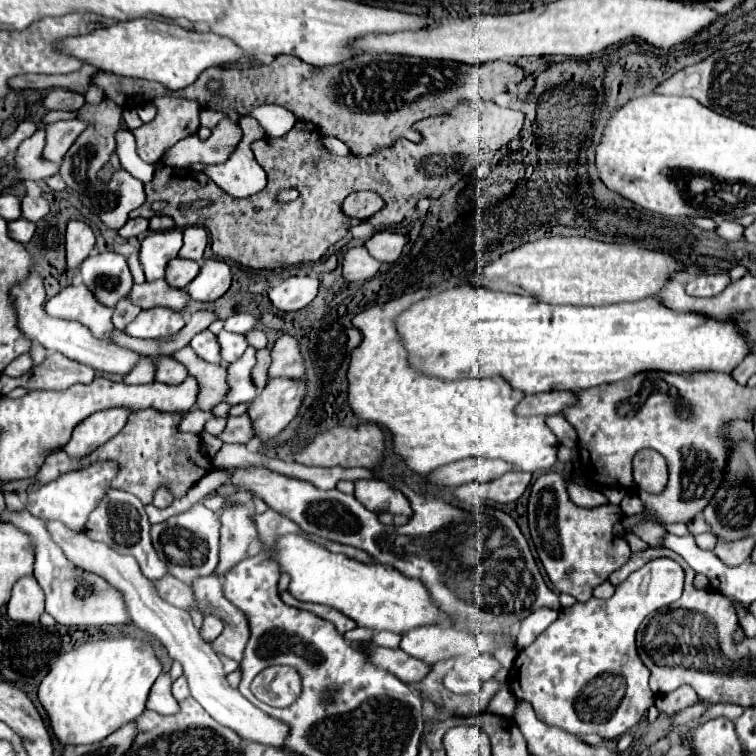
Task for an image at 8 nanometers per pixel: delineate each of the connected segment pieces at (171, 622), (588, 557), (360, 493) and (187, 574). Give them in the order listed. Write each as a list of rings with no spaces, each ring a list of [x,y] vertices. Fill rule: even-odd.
[[[48,520],[46,522],[46,530],[50,532],[52,540],[62,548],[64,556],[70,562],[74,562],[76,566],[80,566],[84,570],[100,574],[112,586],[116,586],[116,590],[120,590],[124,594],[124,600],[126,600],[132,624],[136,624],[144,632],[156,636],[166,646],[170,658],[178,660],[184,666],[184,674],[188,678],[188,686],[190,686],[192,698],[216,722],[220,722],[222,726],[232,728],[234,732],[238,732],[248,742],[260,742],[260,744],[284,748],[284,734],[288,732],[288,726],[284,726],[282,722],[276,722],[274,718],[270,718],[268,714],[264,714],[262,710],[258,710],[256,706],[252,706],[238,690],[230,688],[220,658],[216,656],[216,652],[212,650],[212,646],[206,644],[200,638],[198,630],[192,626],[190,614],[184,612],[184,610],[180,610],[180,608],[174,608],[168,602],[164,602],[158,596],[156,586],[152,582],[148,582],[148,578],[144,578],[140,574],[140,566],[138,566],[138,562],[132,556],[122,556],[116,550],[112,550],[110,546],[106,546],[104,542],[90,540],[86,534],[74,532],[74,530],[70,530],[68,526],[64,526],[58,520]]]
[[[546,472],[536,478],[528,502],[530,534],[538,558],[558,592],[570,594],[578,602],[586,602],[592,598],[592,590],[598,584],[606,582],[614,570],[622,568],[630,560],[632,552],[628,542],[624,538],[616,538],[612,531],[622,516],[620,507],[610,503],[599,506],[598,510],[572,504],[566,494],[565,478],[559,473]]]
[[[356,480],[354,496],[372,512],[392,512],[412,516],[408,498],[382,480]]]
[[[198,502],[184,514],[172,516],[162,524],[154,524],[150,534],[152,534],[152,544],[156,548],[156,554],[168,566],[168,572],[174,578],[190,584],[192,578],[214,574],[218,568],[218,560],[208,560],[208,550],[218,546],[218,536],[216,536],[218,526],[220,526],[218,516],[210,510],[206,510],[202,502]],[[204,528],[214,528],[214,530],[204,530]]]

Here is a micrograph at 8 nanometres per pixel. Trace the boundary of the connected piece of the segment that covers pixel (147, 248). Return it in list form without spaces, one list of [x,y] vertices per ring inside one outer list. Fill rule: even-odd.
[[[182,230],[152,232],[142,240],[140,264],[144,268],[146,280],[154,282],[166,276],[168,262],[178,256],[182,248]]]

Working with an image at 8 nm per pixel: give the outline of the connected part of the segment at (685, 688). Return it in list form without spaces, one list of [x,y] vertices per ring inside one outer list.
[[[682,684],[678,690],[672,690],[668,694],[656,696],[656,708],[666,714],[676,714],[692,704],[696,704],[700,698],[694,694],[694,690],[688,684]]]

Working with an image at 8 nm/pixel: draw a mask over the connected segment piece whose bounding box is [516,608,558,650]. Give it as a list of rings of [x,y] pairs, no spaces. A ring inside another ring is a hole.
[[[540,608],[540,610],[532,612],[528,618],[524,618],[520,632],[518,632],[518,640],[516,640],[518,650],[528,648],[556,618],[558,618],[558,612],[548,610],[548,608]]]

